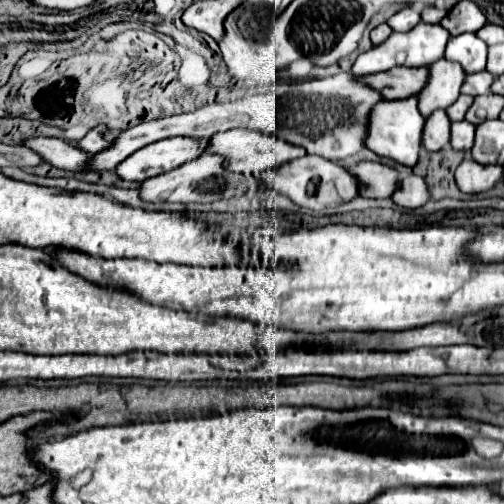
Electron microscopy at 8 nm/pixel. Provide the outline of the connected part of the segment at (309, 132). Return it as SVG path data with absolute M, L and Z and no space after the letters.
M340 72L296 84L282 82L278 94L278 138L330 160L344 160L366 148L370 110L382 102L382 92L366 86L356 76Z

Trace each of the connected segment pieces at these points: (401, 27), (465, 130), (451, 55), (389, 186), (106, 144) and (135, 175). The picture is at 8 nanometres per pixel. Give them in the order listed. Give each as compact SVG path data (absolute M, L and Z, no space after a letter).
M410 6L402 8L398 14L394 14L394 16L388 20L390 28L396 30L396 32L408 32L408 30L414 28L418 22L420 22L420 14L418 14L416 10L412 10Z
M462 120L462 122L454 122L452 124L452 148L454 150L462 150L468 152L474 146L474 134L476 134L476 126Z
M460 34L448 40L446 46L446 60L462 64L466 74L474 74L486 68L488 46L476 34Z
M360 162L350 172L360 180L360 196L390 198L400 186L400 172L380 162Z
M96 126L92 132L88 132L80 142L78 148L88 152L88 154L98 154L102 150L108 150L114 144L114 138L118 138L118 134L112 134L108 126Z
M168 138L144 146L116 166L116 174L124 180L144 182L146 178L170 172L190 158L202 156L210 142L206 138Z

